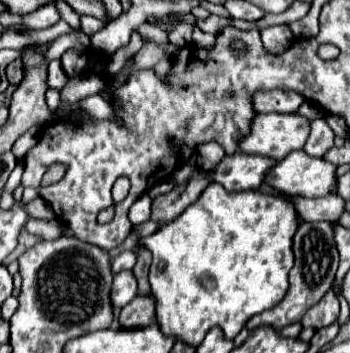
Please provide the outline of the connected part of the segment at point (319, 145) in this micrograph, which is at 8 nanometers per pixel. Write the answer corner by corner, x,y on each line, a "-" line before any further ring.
325,119
311,121
311,133
309,133
309,139
307,139
303,151
313,157
323,157
325,151
331,147
333,147
333,131
325,123

